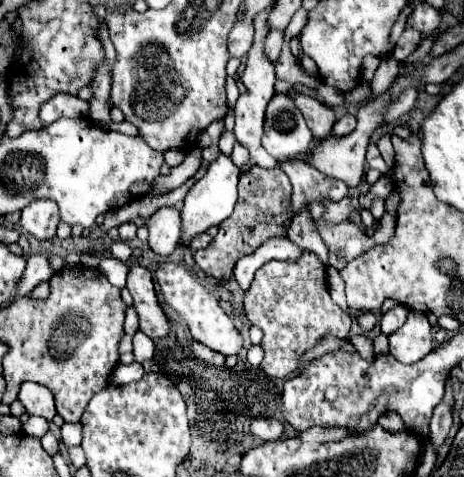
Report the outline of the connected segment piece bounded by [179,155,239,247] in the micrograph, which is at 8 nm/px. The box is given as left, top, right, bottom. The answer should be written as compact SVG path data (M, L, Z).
M221 155L217 161L213 161L209 165L205 177L199 179L189 189L189 193L185 195L183 205L179 209L179 213L181 213L181 241L179 243L181 245L189 247L193 237L205 233L209 227L221 225L233 213L233 207L237 201L237 181L239 181L239 169L227 155Z

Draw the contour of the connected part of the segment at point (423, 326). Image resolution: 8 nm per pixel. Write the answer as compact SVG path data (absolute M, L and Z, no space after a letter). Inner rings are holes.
M409 313L405 325L389 335L389 353L401 363L415 363L433 349L433 329L425 315Z

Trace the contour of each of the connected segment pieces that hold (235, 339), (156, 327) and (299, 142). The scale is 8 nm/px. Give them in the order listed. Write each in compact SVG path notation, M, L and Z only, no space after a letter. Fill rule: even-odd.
M161 263L155 271L157 283L161 287L161 293L165 297L165 303L171 305L189 325L189 331L195 341L207 345L213 351L219 351L221 355L237 355L243 347L243 337L233 325L231 317L219 307L217 299L189 273L185 271L179 263Z
M133 265L127 277L127 289L133 295L133 307L139 315L139 331L143 331L151 339L167 337L171 325L157 301L149 269L145 269L143 265Z
M275 93L265 111L263 147L277 161L301 159L315 145L315 139L305 125L301 111L295 107L293 97Z

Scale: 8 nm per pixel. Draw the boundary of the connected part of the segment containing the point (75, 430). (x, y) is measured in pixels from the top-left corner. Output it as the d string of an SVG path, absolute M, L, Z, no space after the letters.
M65 423L61 427L61 441L67 445L67 447L77 447L81 445L81 423Z

